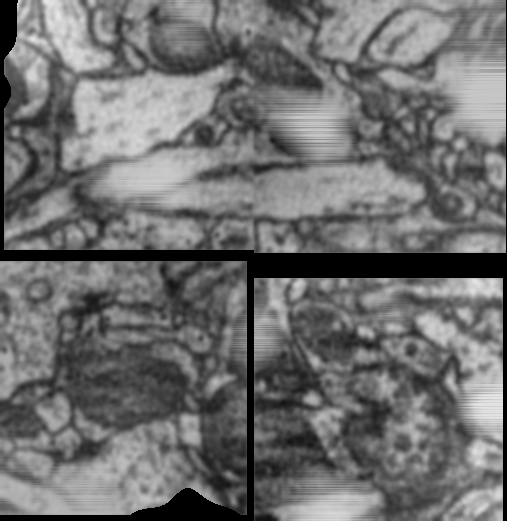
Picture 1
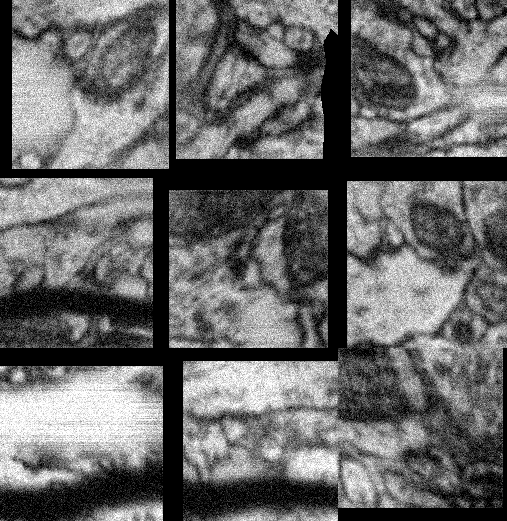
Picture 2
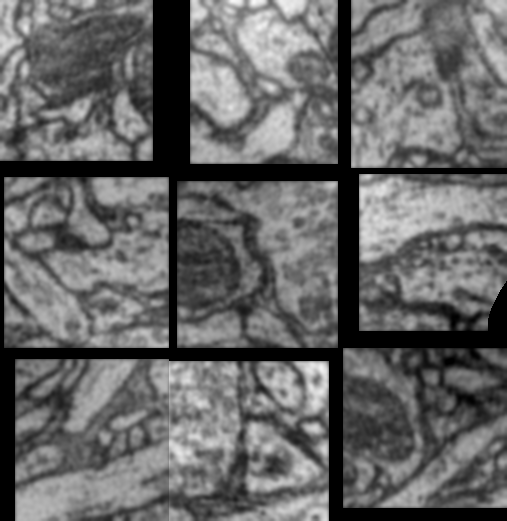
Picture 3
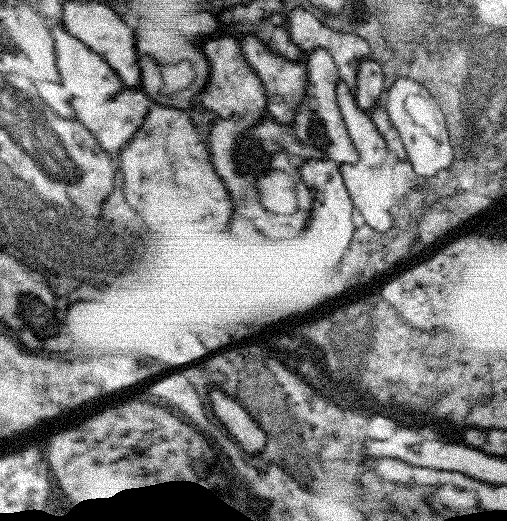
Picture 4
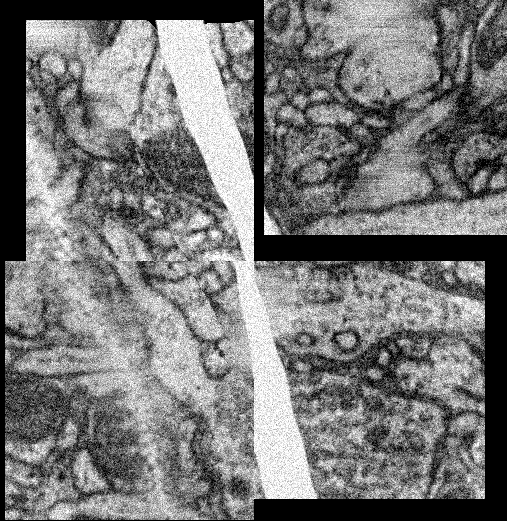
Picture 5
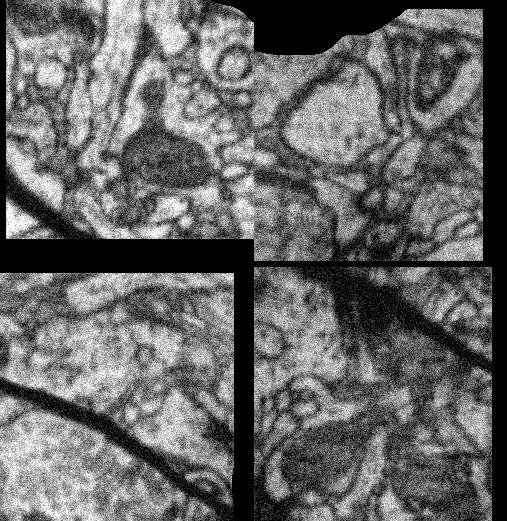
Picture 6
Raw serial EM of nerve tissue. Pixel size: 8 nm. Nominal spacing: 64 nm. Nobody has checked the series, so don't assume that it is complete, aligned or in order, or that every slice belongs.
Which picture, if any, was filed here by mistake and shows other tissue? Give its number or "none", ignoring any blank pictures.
4

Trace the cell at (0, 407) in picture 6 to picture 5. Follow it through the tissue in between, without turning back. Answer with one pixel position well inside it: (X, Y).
(217, 358)

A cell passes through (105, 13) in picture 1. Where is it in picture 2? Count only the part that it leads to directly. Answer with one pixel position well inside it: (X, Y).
(367, 199)

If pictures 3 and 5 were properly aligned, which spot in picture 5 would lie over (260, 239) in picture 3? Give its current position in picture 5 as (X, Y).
(217, 443)

